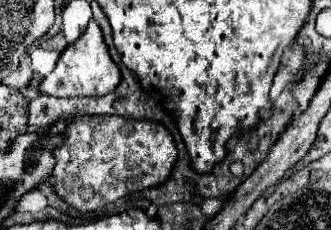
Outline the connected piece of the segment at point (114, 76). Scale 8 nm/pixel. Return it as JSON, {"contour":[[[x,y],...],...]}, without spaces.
{"contour":[[[90,20],[86,32],[72,44],[66,46],[60,60],[56,62],[54,70],[40,82],[40,94],[50,94],[58,98],[72,98],[72,96],[104,96],[110,94],[122,80],[122,74],[116,62],[110,58],[108,46],[104,42],[100,26]]]}

